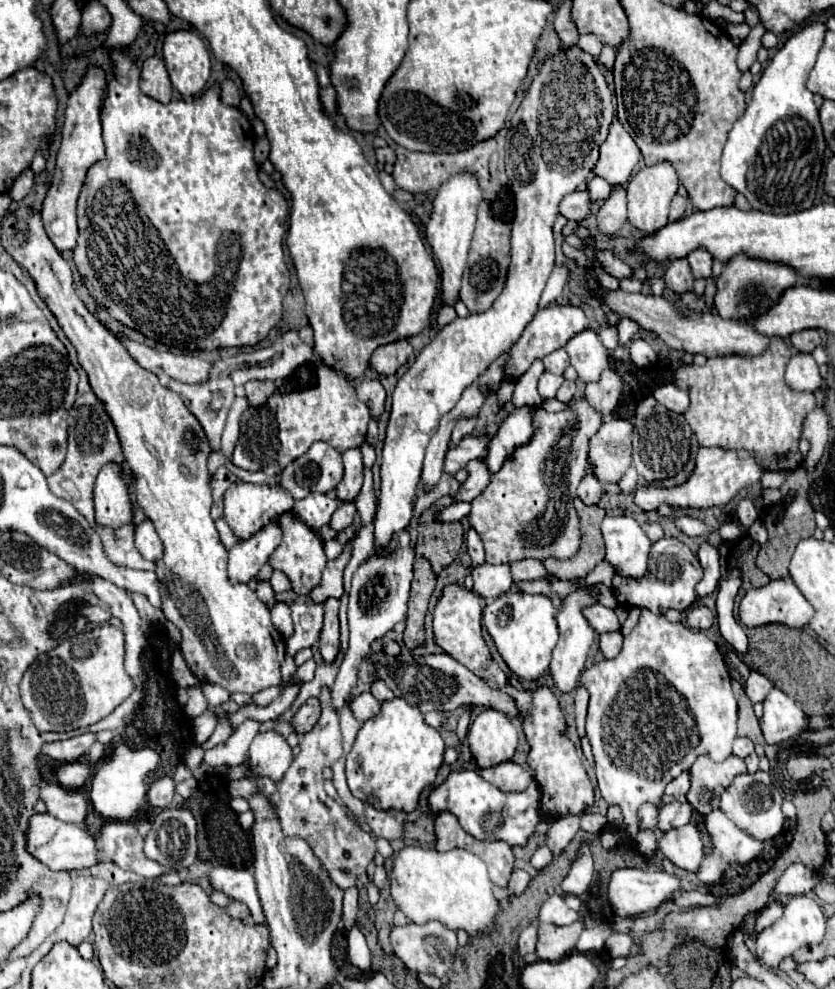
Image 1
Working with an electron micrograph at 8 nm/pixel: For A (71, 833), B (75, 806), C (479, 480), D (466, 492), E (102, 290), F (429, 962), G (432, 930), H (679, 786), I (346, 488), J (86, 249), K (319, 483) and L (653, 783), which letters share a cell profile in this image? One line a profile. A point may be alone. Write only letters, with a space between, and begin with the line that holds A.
A
B
C D
E J
F G
H
I
K
L

